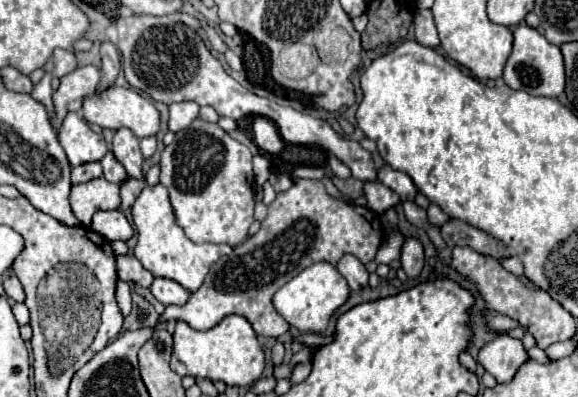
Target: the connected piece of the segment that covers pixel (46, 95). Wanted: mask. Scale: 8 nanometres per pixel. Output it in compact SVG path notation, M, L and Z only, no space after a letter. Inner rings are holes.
M45 73L45 77L39 81L39 85L37 85L37 87L33 89L33 93L31 93L31 97L33 97L33 99L37 99L39 103L43 103L49 115L52 115L54 112L51 81L52 76L49 75L49 73Z

